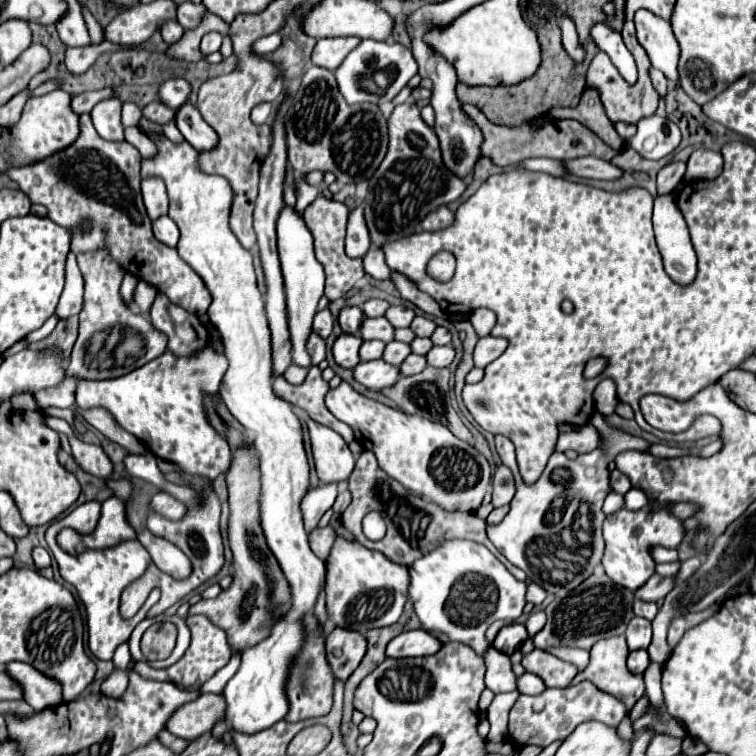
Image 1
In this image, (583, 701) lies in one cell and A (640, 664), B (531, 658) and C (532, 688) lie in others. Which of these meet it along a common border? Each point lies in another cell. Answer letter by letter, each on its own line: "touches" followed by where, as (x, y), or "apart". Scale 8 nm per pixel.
A: apart
B: touches (557, 687)
C: touches (531, 694)

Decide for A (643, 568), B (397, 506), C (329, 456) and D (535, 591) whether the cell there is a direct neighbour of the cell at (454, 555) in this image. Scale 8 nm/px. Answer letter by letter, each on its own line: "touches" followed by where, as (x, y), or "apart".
A: apart
B: touches (459, 538)
C: apart
D: touches (525, 592)

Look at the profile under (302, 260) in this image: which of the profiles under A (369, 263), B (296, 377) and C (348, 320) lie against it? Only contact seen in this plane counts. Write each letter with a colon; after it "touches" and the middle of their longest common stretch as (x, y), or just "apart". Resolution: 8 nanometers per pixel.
A: apart
B: touches (299, 366)
C: apart

